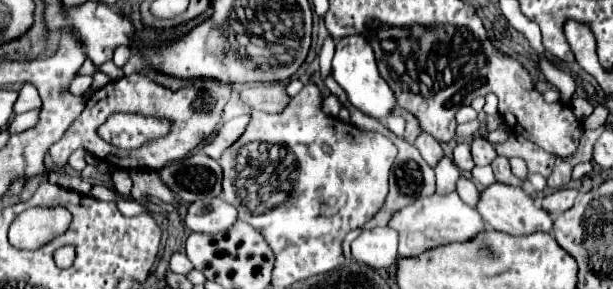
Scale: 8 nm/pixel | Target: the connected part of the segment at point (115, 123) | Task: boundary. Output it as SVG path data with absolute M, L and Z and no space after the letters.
M113 114L101 128L99 136L117 148L139 148L151 138L169 132L169 122L145 118L139 114Z

